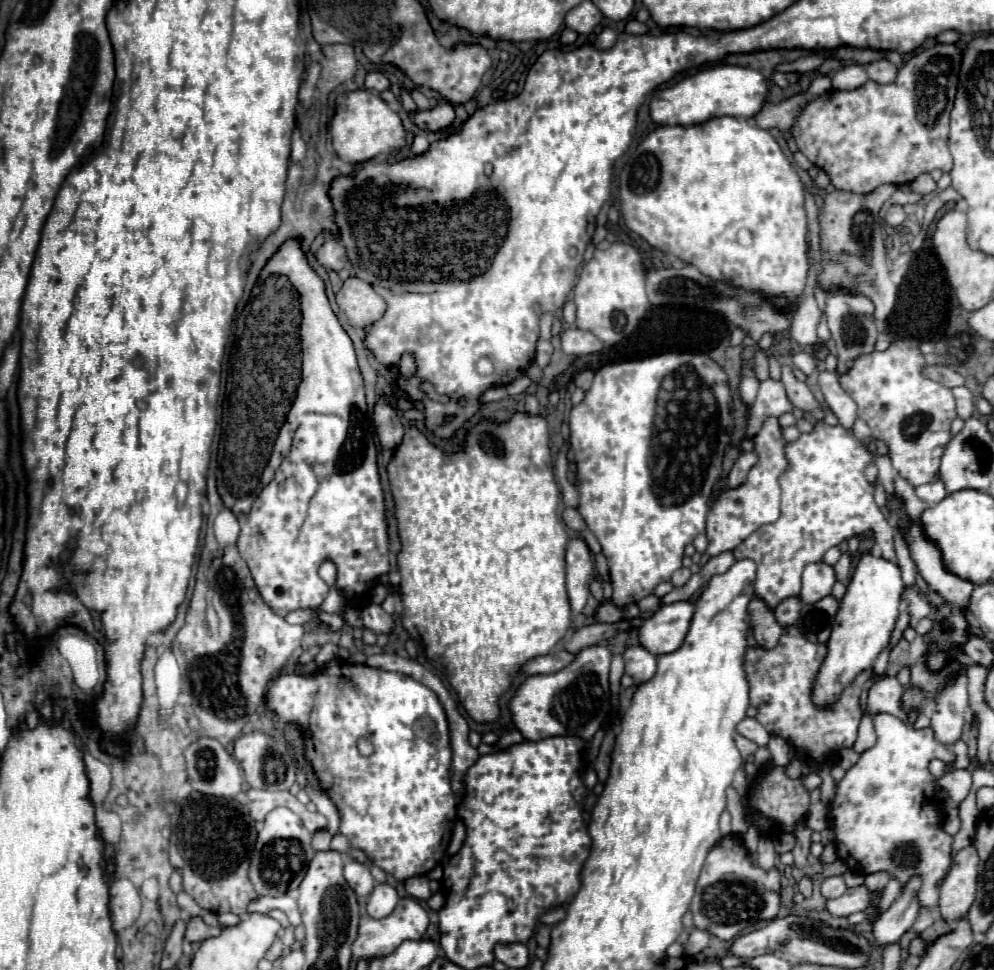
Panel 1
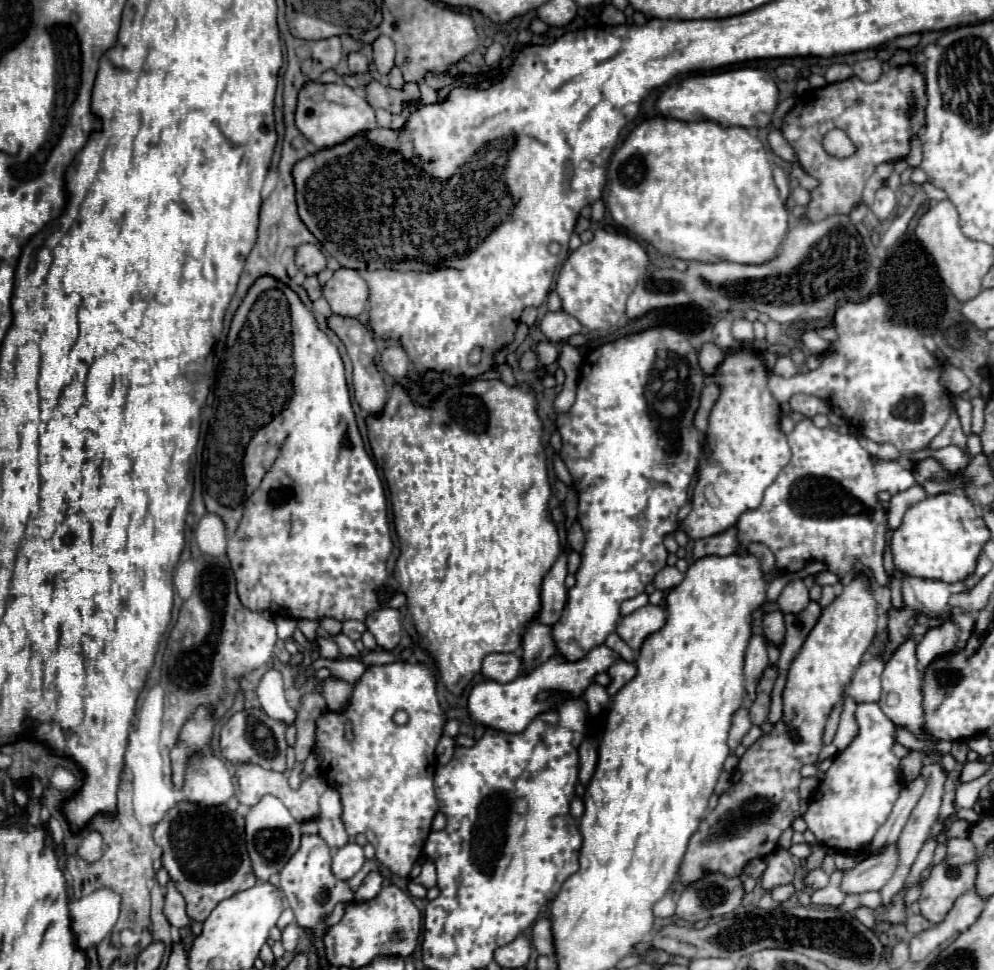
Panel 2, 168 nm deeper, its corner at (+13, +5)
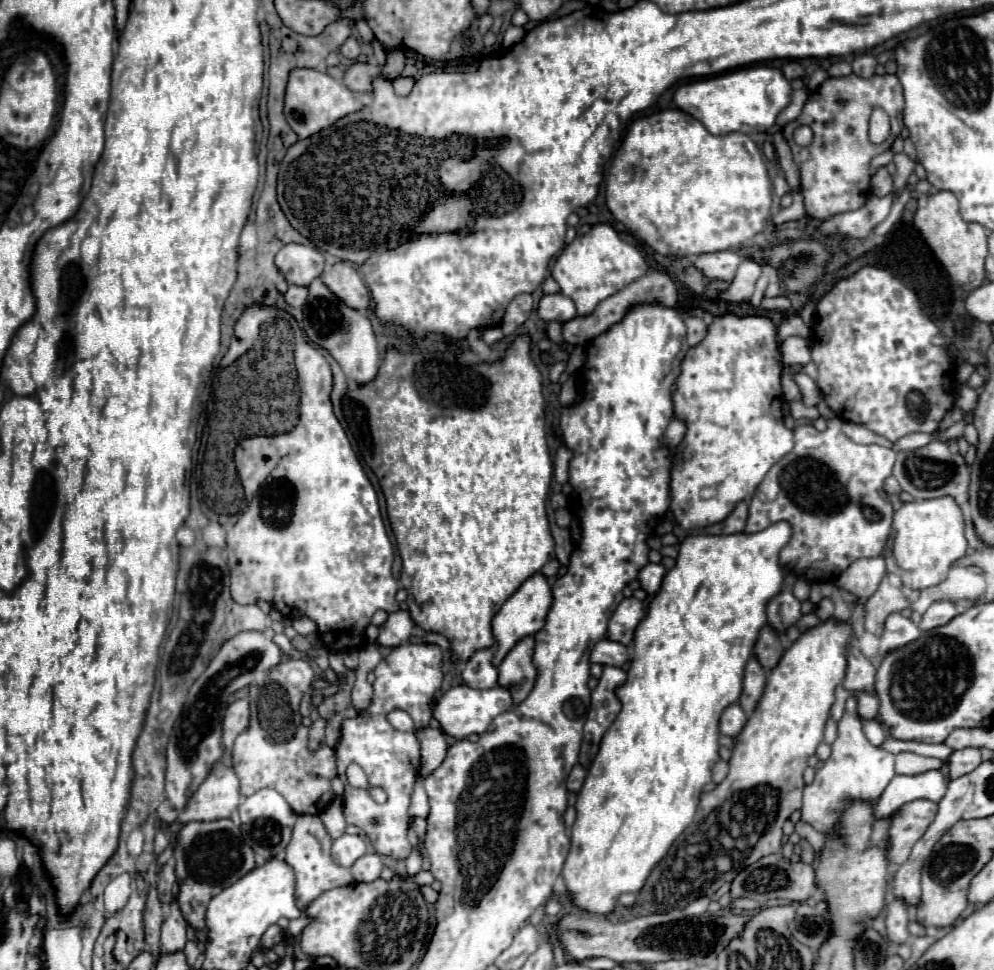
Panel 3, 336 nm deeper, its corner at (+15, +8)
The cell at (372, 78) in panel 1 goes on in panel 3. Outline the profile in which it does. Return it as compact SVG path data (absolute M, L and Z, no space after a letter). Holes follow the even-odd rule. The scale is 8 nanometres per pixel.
M349 37L343 45L341 45L341 55L343 57L347 57L349 61L357 61L357 57L359 57L359 43L357 43L357 39L353 39L353 37Z

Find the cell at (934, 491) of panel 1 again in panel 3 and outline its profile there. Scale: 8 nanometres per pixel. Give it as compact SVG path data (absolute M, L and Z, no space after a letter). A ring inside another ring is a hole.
M837 417L827 421L825 431L817 431L813 425L799 425L793 429L793 435L795 435L793 451L787 453L777 465L773 465L773 469L769 469L769 473L757 487L757 493L749 501L749 517L743 531L757 533L767 525L787 521L791 525L793 535L779 553L783 567L791 573L805 575L805 579L809 579L809 573L813 573L813 577L833 579L839 577L839 573L843 573L855 559L875 557L883 553L893 523L893 505L883 489L883 483L887 477L893 475L897 453L893 449L879 445L859 445L847 441L849 437L843 435L841 419Z

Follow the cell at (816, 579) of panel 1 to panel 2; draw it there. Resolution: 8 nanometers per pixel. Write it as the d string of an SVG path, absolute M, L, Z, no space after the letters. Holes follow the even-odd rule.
M791 580L783 592L779 594L777 598L777 604L779 604L779 610L783 614L799 614L803 612L803 608L809 604L809 590L805 588L803 580Z

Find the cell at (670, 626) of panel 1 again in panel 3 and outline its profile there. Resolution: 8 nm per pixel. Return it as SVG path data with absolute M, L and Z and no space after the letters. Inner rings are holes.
M635 597L623 599L621 605L615 609L613 617L609 619L607 637L611 641L629 645L633 641L635 629L643 617L645 617L645 609L643 609L643 603L639 599L635 599Z

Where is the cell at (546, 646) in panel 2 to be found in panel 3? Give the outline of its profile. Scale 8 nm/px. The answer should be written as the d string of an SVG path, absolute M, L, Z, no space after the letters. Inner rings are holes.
M523 637L503 659L499 667L499 685L505 685L513 693L513 701L521 703L533 689L537 671L531 663L535 639Z

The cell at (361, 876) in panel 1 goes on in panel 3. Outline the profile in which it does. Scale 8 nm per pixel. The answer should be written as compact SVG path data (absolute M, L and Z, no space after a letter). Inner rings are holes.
M345 833L333 841L331 853L333 853L333 861L337 861L337 865L351 867L359 857L363 857L367 853L367 845L359 835Z

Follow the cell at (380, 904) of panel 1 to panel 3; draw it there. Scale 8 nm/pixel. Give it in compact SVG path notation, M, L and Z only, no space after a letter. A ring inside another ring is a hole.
M377 853L373 855L363 855L355 861L355 865L351 867L351 873L353 873L353 879L357 883L369 883L369 881L375 881L379 879L381 875L381 857Z

